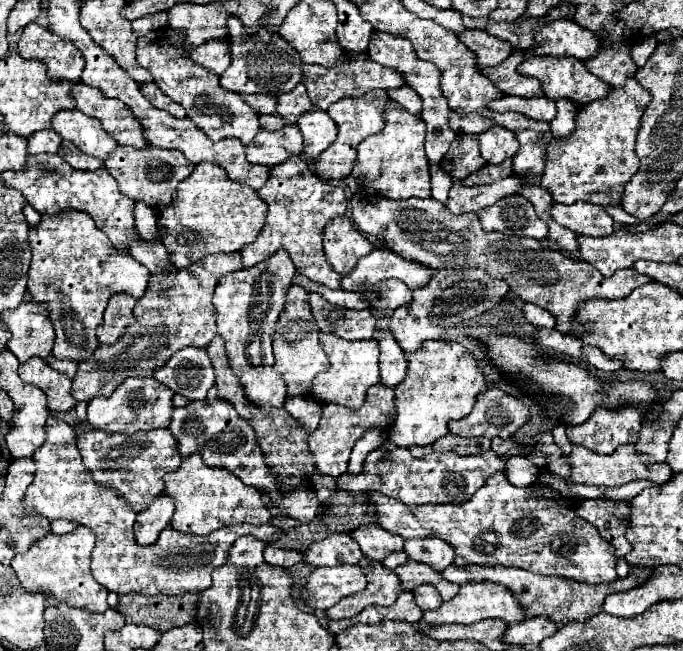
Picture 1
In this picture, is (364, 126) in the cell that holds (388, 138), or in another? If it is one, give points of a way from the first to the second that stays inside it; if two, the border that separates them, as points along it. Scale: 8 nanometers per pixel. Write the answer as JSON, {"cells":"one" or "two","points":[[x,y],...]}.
{"cells":"two","points":[[344,180],[352,173],[352,168],[357,158],[358,146],[366,138],[379,134],[382,128],[384,128],[384,108],[391,101]]}

